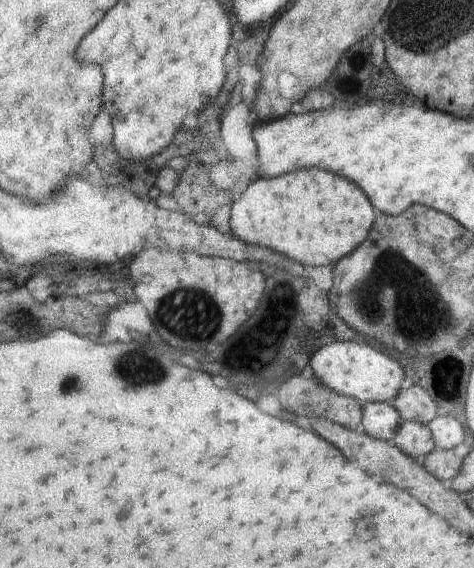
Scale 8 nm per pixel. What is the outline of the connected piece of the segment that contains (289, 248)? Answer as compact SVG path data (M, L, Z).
M298 168L298 170L286 172L285 174L280 174L280 176L274 176L274 178L258 178L253 180L251 184L241 192L239 198L231 203L229 228L230 234L239 241L273 250L291 262L298 262L298 264L304 264L304 266L326 266L334 265L339 258L350 254L364 238L366 238L372 226L372 222L374 222L375 215L376 212L372 208L372 205L368 202L364 193L357 186L354 186L354 182L344 180L344 178L340 178L340 176L336 176L336 174L324 172L324 170L320 170L320 168Z

